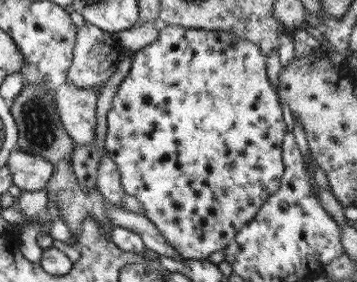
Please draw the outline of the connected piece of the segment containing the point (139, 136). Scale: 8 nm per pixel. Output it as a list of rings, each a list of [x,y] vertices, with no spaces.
[[[163,25],[156,42],[133,55],[129,74],[123,78],[107,114],[106,151],[115,163],[123,190],[141,202],[145,216],[157,226],[169,246],[183,259],[203,260],[232,242],[239,229],[255,218],[259,207],[279,189],[284,172],[282,146],[286,134],[280,98],[265,70],[266,56],[253,42],[235,37],[226,31],[207,31]]]

